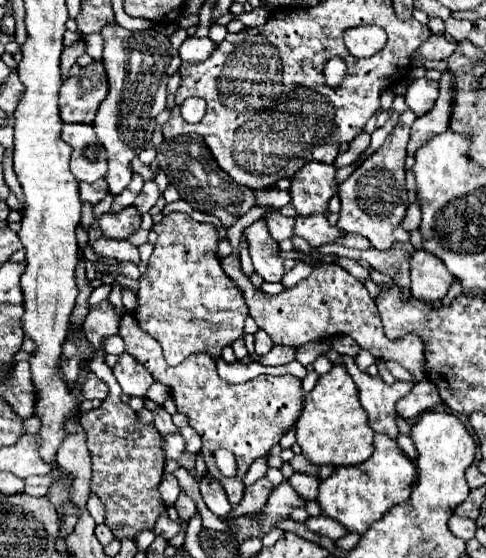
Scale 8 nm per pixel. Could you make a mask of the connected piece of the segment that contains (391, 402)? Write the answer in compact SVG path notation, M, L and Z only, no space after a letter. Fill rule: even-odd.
M341 356L341 362L345 364L349 376L353 378L353 382L359 388L359 398L361 398L363 408L367 410L369 426L375 432L383 432L391 438L397 438L399 430L397 430L397 422L395 422L397 420L395 404L399 398L403 398L413 388L413 384L395 382L389 386L381 380L381 376L371 378L369 374L361 372L351 356Z

